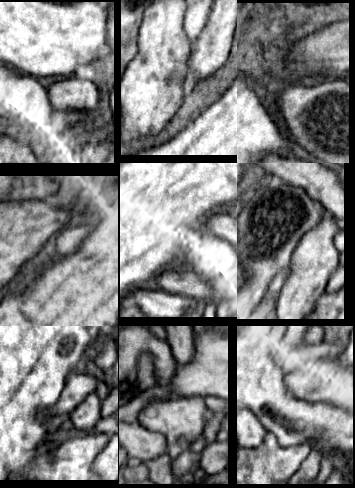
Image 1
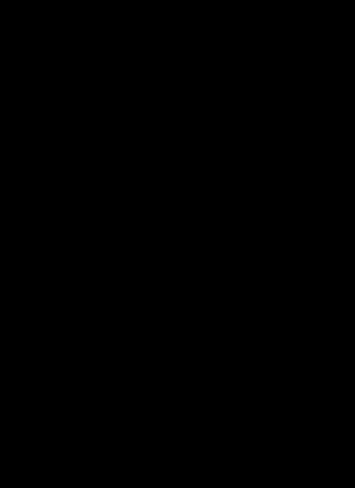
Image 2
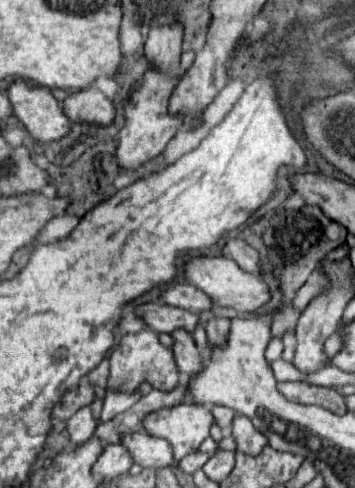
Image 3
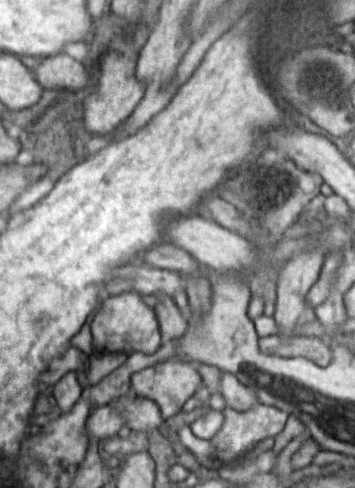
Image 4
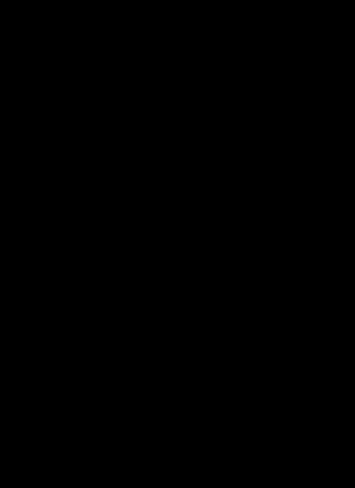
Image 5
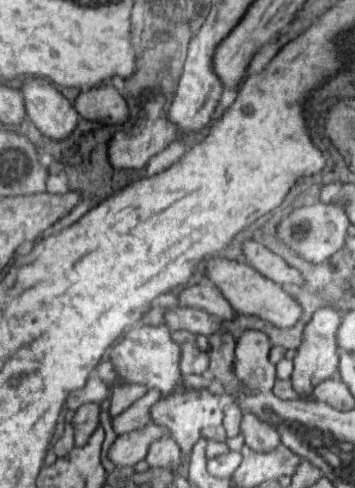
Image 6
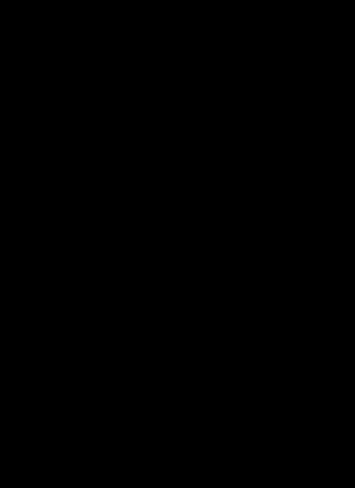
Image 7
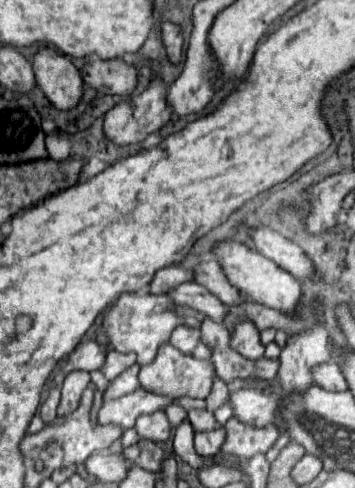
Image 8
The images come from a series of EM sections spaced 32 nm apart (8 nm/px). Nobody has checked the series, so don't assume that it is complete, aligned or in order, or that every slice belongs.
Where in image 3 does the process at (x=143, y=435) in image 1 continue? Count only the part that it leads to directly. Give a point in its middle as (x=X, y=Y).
(x=150, y=452)

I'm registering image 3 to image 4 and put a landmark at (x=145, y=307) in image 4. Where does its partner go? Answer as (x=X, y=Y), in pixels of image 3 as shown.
(x=164, y=347)

